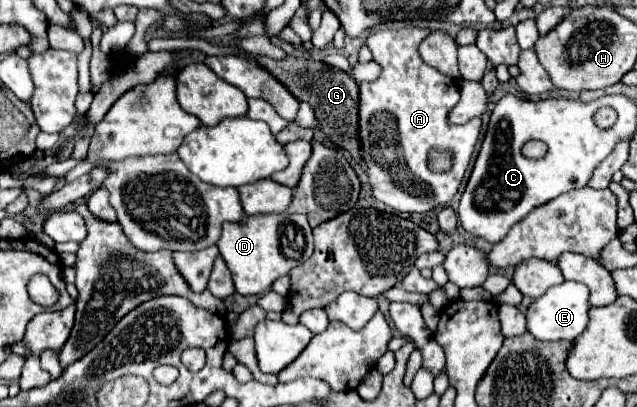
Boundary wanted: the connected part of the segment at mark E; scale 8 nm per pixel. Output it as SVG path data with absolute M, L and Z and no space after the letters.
M562 282L552 286L544 296L532 300L526 310L526 328L538 340L574 340L588 324L588 288L578 282Z

